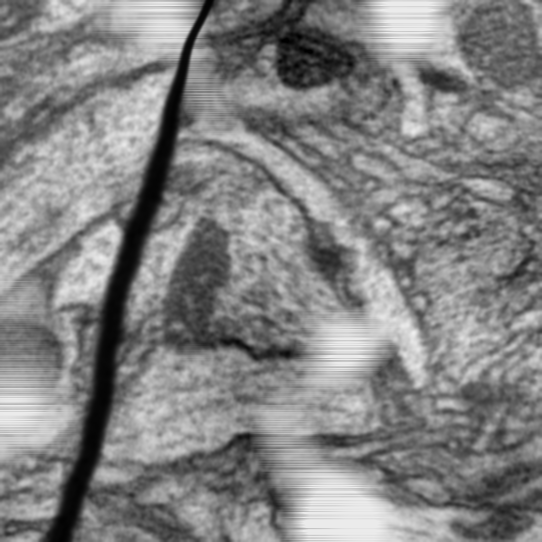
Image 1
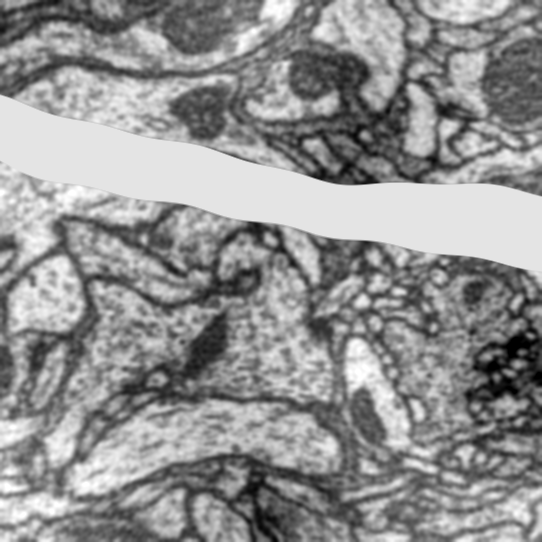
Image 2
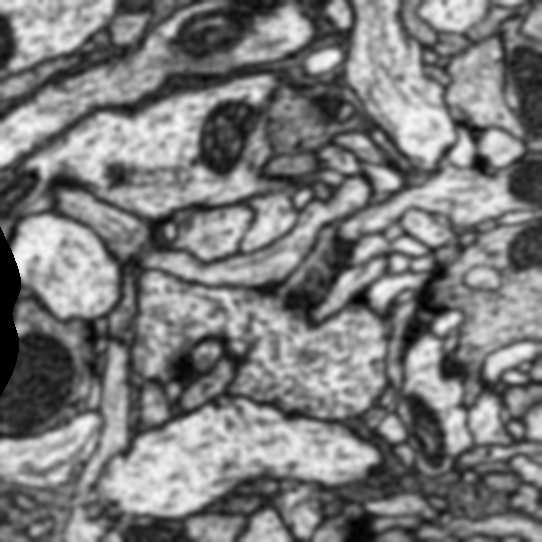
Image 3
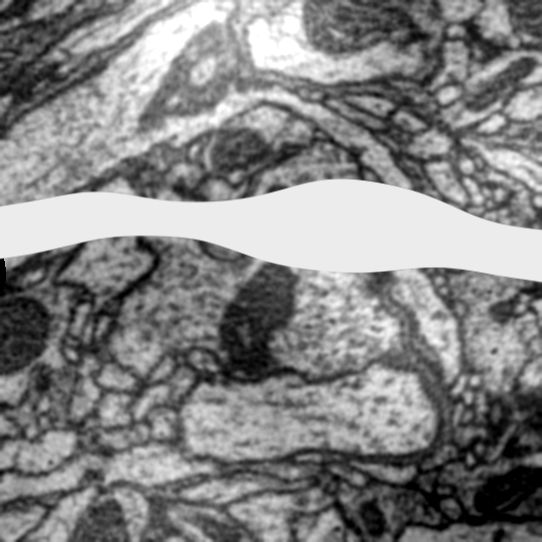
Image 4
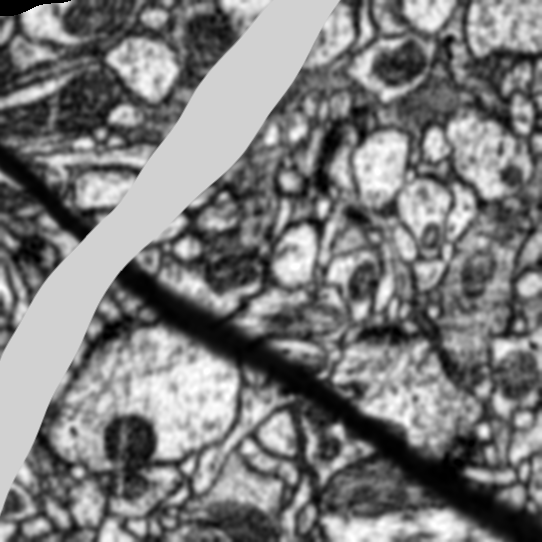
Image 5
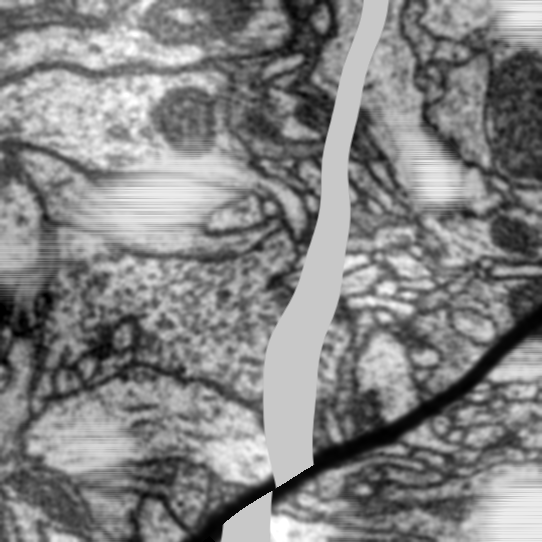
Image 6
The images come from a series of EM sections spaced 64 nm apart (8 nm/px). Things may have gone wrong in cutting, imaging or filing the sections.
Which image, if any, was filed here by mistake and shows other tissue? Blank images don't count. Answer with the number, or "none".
5

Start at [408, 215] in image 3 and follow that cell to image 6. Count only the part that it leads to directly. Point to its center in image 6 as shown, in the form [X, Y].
[408, 267]

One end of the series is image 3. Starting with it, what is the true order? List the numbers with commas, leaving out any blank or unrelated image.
3, 6, 2, 1, 4

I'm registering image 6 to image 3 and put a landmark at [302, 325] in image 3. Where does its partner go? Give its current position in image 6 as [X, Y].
[229, 300]

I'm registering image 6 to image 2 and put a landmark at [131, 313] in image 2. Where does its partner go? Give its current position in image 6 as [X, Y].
[99, 262]

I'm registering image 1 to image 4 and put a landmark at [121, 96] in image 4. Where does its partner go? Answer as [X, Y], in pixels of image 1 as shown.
[119, 140]

